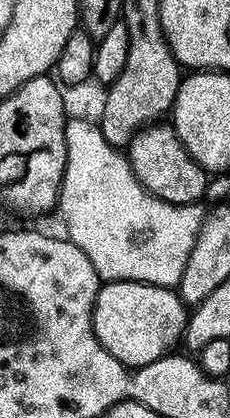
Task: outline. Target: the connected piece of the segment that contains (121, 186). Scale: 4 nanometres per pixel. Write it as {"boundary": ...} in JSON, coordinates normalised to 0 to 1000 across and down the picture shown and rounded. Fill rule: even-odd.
{"boundary":[[[291,282],[283,337],[270,476],[296,486],[348,476],[348,505],[278,514],[291,569],[391,615],[391,634],[409,634],[439,670],[504,677],[526,667],[761,689],[848,586],[857,498],[778,495],[657,467],[591,431],[552,368],[461,337],[430,297]]]}

